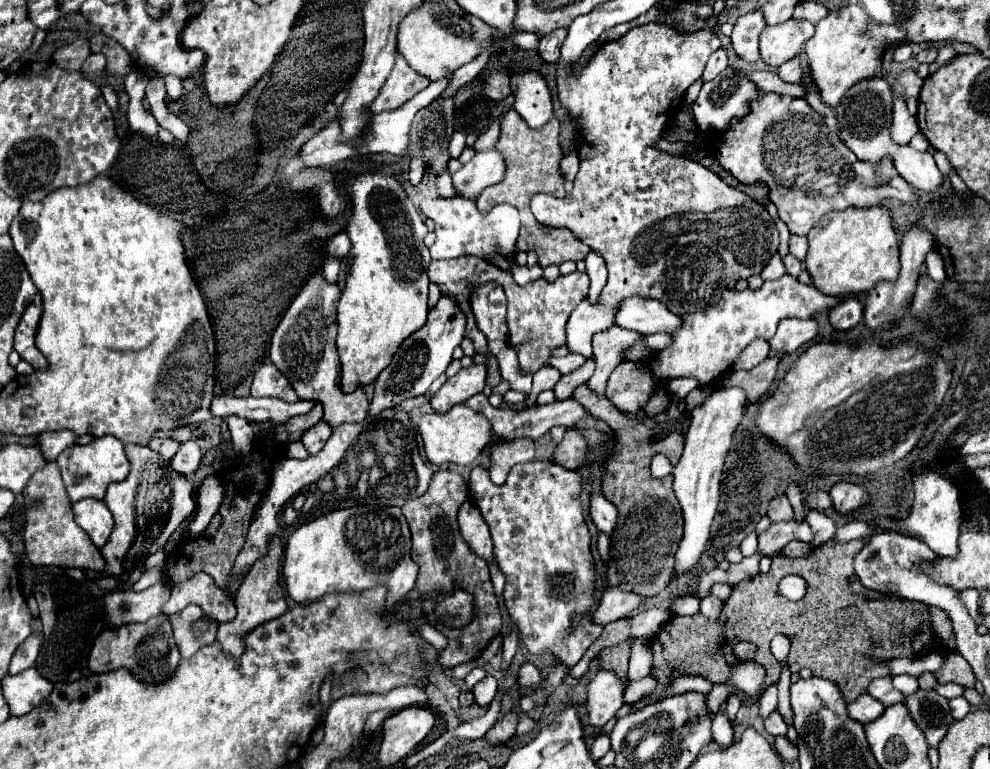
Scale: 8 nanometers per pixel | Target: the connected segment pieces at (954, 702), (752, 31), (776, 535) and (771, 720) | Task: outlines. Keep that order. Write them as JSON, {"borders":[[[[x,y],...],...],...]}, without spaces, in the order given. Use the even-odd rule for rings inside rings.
{"borders":[[[[956,697],[956,699],[950,699],[950,713],[954,719],[964,719],[970,711],[970,703],[964,699],[964,697]]],[[[750,11],[746,15],[740,15],[734,23],[734,31],[730,35],[734,51],[746,59],[746,61],[758,61],[758,37],[760,29],[764,27],[764,17],[760,11]]],[[[792,519],[784,523],[772,523],[766,531],[758,533],[758,553],[776,555],[792,539],[814,541],[814,531],[806,521],[798,523]]],[[[774,711],[772,715],[768,715],[764,719],[764,727],[770,735],[784,735],[786,737],[786,723],[778,711]]]]}

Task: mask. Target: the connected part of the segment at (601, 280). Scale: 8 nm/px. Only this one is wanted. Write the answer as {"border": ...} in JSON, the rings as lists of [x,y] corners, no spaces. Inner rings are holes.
{"border":[[[594,249],[586,255],[584,263],[586,263],[586,273],[590,277],[590,293],[588,293],[588,297],[590,297],[592,303],[596,303],[596,299],[600,295],[600,289],[606,283],[606,263],[604,263],[604,257]]]}

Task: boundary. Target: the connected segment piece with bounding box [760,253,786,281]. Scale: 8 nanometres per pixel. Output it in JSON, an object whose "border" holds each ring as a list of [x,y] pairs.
{"border":[[[776,253],[776,255],[772,257],[772,261],[768,261],[768,265],[762,269],[760,277],[762,277],[764,281],[774,281],[774,279],[780,279],[784,273],[786,273],[786,269],[784,269],[784,263],[782,263],[780,255]]]}

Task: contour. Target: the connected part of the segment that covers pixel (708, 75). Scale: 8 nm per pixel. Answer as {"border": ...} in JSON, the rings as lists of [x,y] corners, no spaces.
{"border":[[[718,47],[718,49],[710,55],[710,59],[708,59],[708,65],[706,65],[706,69],[704,69],[702,79],[704,79],[704,81],[714,79],[714,77],[716,77],[718,73],[722,73],[726,67],[728,67],[728,53],[726,53],[724,47]]]}

